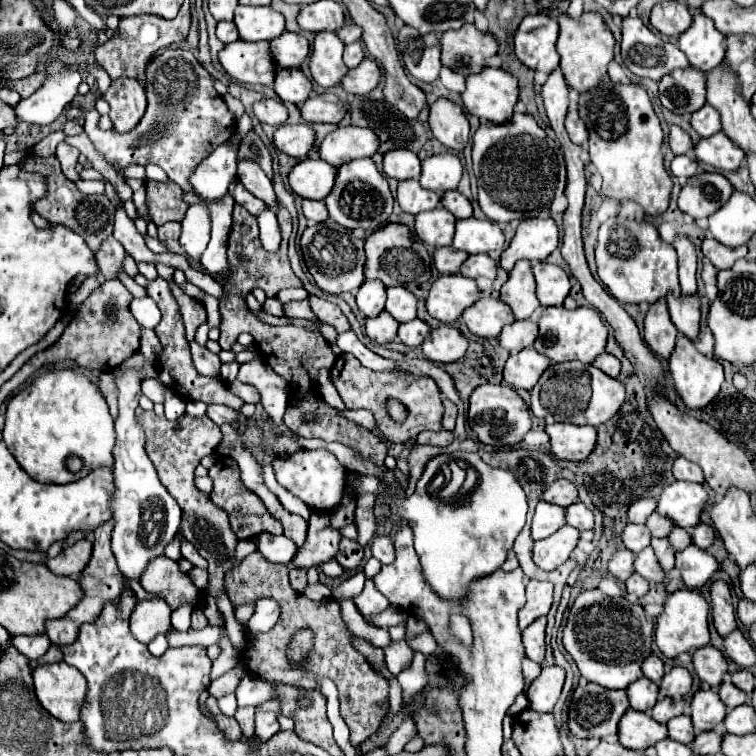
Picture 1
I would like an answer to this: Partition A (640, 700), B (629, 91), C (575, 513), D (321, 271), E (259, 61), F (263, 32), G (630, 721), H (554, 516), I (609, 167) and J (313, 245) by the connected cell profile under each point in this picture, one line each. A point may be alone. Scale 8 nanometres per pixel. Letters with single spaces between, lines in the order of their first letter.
A
B I
C
D J
E
F
G
H

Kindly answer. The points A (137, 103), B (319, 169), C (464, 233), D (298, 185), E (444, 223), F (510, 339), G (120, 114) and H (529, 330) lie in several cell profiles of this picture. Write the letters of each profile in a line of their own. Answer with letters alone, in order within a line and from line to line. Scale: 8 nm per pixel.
A G
B D
C
E
F H

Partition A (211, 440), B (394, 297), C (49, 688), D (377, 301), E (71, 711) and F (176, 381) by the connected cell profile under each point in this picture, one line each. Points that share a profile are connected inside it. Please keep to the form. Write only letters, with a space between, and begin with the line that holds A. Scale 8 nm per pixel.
A
B
C E
D
F

